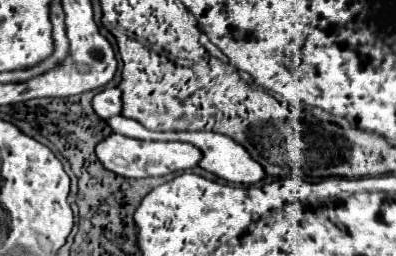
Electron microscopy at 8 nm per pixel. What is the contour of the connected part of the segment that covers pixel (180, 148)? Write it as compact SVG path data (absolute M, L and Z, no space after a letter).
M111 134L105 140L101 140L95 148L95 154L107 170L123 178L165 176L165 174L179 172L179 170L191 170L201 160L201 152L193 144L187 144L187 142L145 142L145 140L127 138L121 134Z

